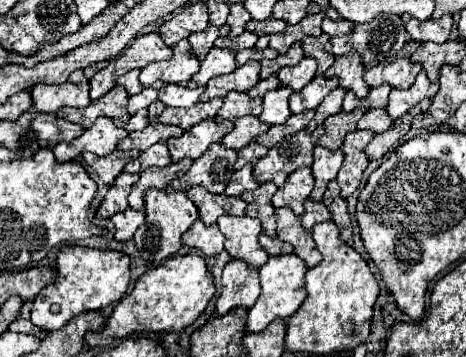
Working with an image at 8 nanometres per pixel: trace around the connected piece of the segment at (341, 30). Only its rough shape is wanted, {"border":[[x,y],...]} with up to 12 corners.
{"border":[[325,18],[321,30],[329,36],[345,36],[353,24]]}

